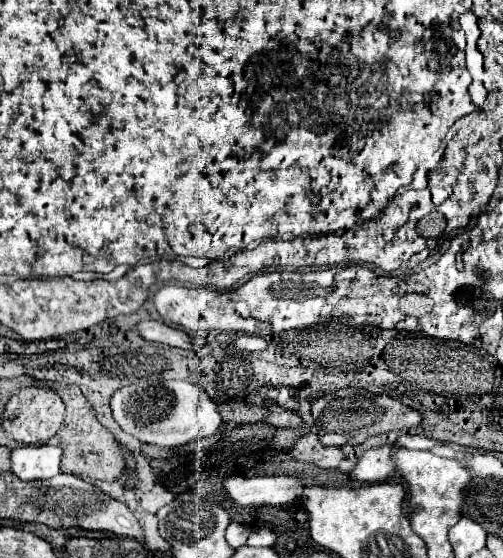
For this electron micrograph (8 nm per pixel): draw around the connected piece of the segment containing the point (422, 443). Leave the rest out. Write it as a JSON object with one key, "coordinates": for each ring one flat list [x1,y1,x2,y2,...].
{"coordinates":[[401,436,401,446,411,448,411,450,431,450,435,444,435,440,431,438,423,438,423,436]]}

